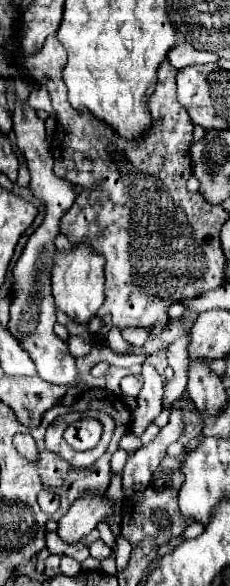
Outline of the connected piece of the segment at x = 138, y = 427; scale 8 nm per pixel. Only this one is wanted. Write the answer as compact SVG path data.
M144 362L142 364L142 376L144 376L144 388L138 394L138 408L132 410L132 432L142 436L148 424L154 422L154 418L162 412L162 386L164 378L158 374L158 370Z

